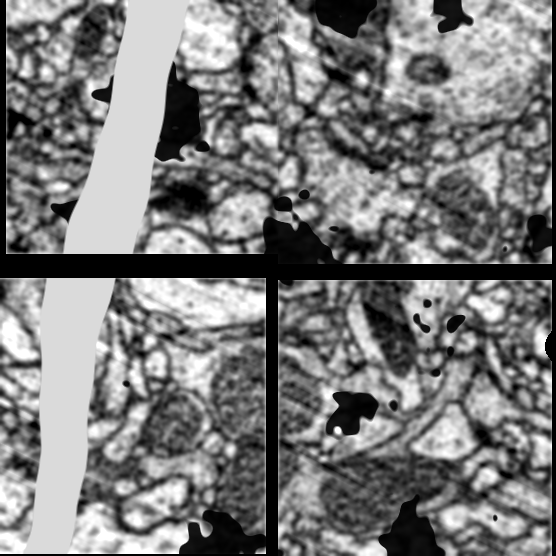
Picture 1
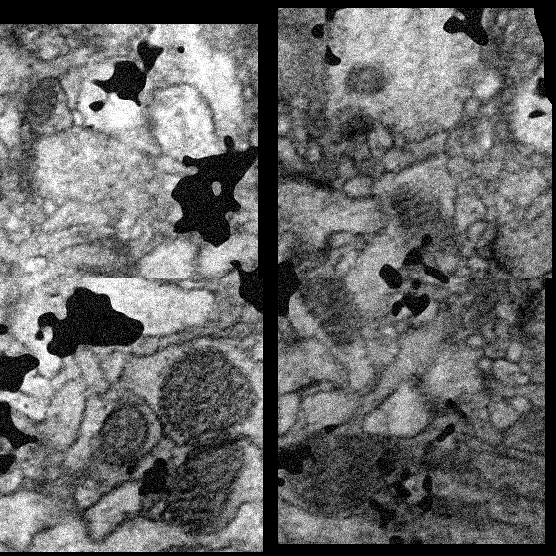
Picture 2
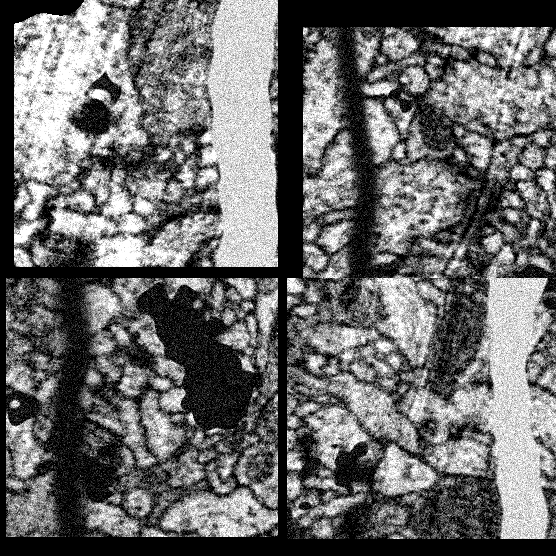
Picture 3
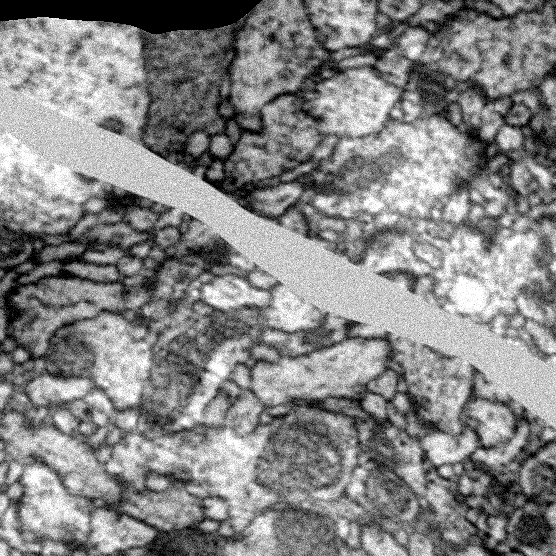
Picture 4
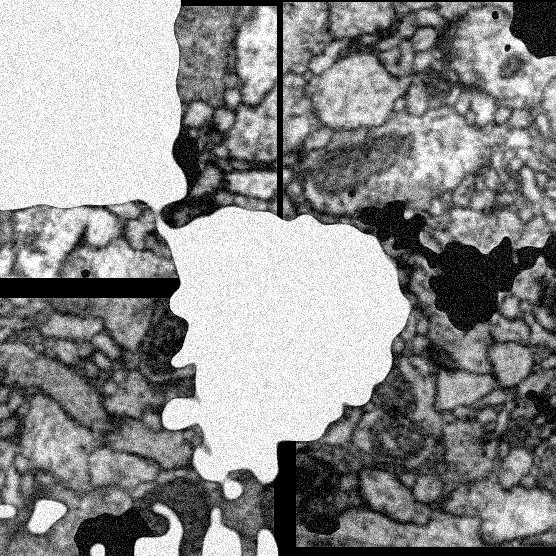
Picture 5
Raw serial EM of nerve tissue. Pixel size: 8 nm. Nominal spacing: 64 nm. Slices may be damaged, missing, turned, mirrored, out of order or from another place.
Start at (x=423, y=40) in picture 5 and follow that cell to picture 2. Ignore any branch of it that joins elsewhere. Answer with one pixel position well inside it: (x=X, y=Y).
(x=50, y=44)

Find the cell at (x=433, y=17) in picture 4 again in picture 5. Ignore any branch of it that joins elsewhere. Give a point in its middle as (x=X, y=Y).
(x=453, y=8)

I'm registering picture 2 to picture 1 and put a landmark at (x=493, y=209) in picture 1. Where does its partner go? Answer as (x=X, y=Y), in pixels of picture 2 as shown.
(x=452, y=218)

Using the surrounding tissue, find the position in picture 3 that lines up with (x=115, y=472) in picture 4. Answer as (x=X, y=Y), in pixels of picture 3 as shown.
(x=409, y=415)

